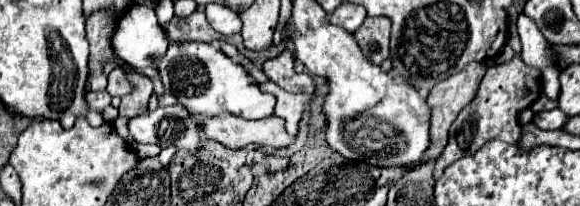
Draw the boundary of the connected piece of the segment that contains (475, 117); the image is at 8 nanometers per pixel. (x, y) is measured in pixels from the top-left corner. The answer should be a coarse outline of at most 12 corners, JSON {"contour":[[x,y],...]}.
{"contour":[[518,56],[486,70],[458,114],[444,168],[490,140],[516,144],[518,112],[540,96],[540,72]]}

